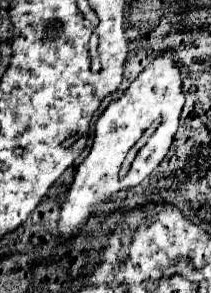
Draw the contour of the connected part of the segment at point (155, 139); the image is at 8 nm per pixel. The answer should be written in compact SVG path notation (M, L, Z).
M166 51L152 59L152 63L130 83L126 93L104 109L96 123L94 145L88 157L80 163L74 183L62 205L60 235L64 237L64 243L58 245L60 259L64 259L64 253L68 251L66 241L82 229L94 207L102 205L108 197L122 189L136 187L160 165L178 129L182 105L184 93L178 59L172 51Z

